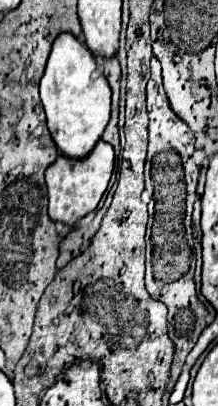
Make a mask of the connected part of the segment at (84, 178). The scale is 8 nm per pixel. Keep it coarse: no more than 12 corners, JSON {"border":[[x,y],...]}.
{"border":[[102,140],[84,160],[46,172],[52,222],[94,212],[114,170]]}

